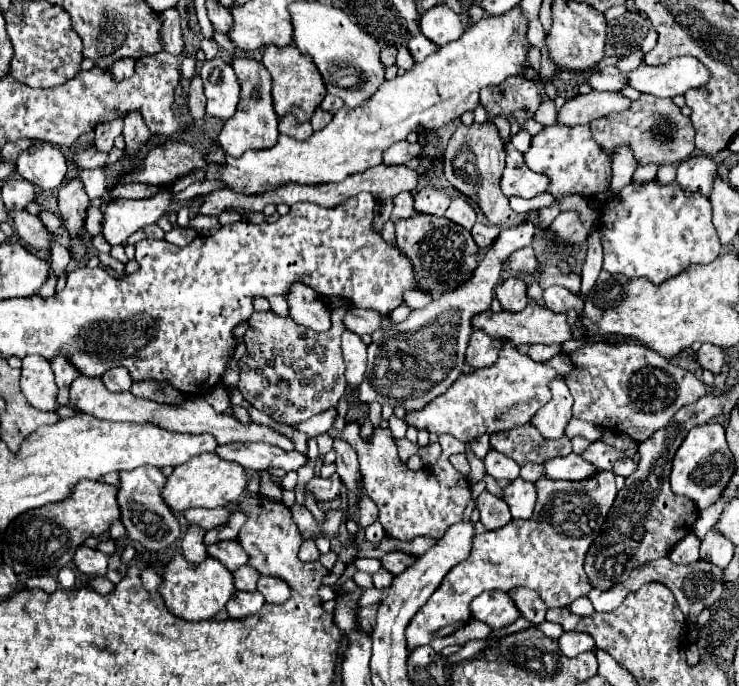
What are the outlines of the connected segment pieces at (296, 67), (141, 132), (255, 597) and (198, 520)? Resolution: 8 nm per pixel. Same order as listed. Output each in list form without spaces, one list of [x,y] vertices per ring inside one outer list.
[[[268,45],[262,57],[264,67],[270,71],[272,75],[272,99],[274,99],[274,111],[276,115],[282,119],[286,115],[298,115],[300,107],[302,107],[302,115],[306,119],[312,117],[314,109],[322,103],[326,89],[322,83],[322,77],[316,69],[316,65],[310,61],[310,57],[302,55],[294,45],[286,45],[286,47],[276,47],[276,45]]]
[[[130,113],[124,117],[124,129],[122,129],[122,137],[126,141],[126,149],[124,149],[124,157],[134,157],[152,137],[152,133],[146,129],[140,113]]]
[[[234,591],[234,597],[230,597],[230,601],[226,603],[226,611],[232,619],[244,619],[248,615],[258,613],[258,609],[262,609],[264,605],[264,597],[256,591],[256,593],[246,593],[246,591]]]
[[[222,507],[220,511],[212,511],[212,509],[190,509],[186,515],[190,525],[200,525],[202,529],[216,529],[228,523],[230,511],[226,507]]]

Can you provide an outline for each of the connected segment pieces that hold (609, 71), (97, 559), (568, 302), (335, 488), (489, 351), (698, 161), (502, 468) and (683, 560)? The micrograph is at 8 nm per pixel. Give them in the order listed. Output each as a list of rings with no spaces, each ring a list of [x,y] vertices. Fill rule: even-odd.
[[[604,67],[596,73],[590,73],[586,83],[596,91],[620,91],[626,87],[626,75],[620,73],[616,67]]]
[[[80,545],[72,557],[72,563],[74,563],[76,571],[80,571],[84,575],[104,577],[106,567],[108,567],[108,555],[98,549],[90,549],[90,547]]]
[[[550,287],[544,289],[544,305],[554,313],[566,313],[566,309],[580,309],[582,311],[582,297],[570,293],[564,287]]]
[[[334,473],[328,479],[322,477],[312,477],[306,485],[304,485],[304,493],[312,493],[316,501],[330,501],[336,499],[342,487],[342,479],[338,477],[338,473]]]
[[[474,331],[472,337],[470,337],[470,343],[468,343],[468,349],[466,349],[466,361],[474,369],[490,367],[498,359],[502,343],[504,341],[492,339],[486,333],[482,333],[482,331]]]
[[[694,155],[678,165],[676,181],[686,191],[700,191],[702,195],[710,195],[712,181],[718,175],[716,163],[706,155]]]
[[[490,449],[484,457],[484,467],[486,467],[486,473],[492,475],[494,479],[506,479],[506,481],[514,481],[520,473],[520,467],[516,461],[510,461],[510,457]]]
[[[688,533],[672,551],[670,551],[670,561],[674,561],[676,565],[692,565],[694,561],[698,561],[698,549],[700,549],[700,541],[694,537],[694,533]]]

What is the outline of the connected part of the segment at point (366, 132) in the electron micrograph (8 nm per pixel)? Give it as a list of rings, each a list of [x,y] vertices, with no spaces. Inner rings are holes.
[[[520,5],[498,17],[482,17],[468,27],[460,39],[440,47],[404,75],[384,81],[384,85],[362,105],[354,109],[344,105],[338,109],[332,121],[322,131],[314,131],[306,141],[280,135],[278,143],[270,149],[250,149],[242,157],[226,157],[220,165],[218,181],[234,193],[260,195],[288,183],[320,185],[342,181],[352,173],[362,173],[382,163],[382,151],[396,141],[404,141],[408,133],[440,129],[458,119],[464,111],[474,111],[482,87],[500,85],[512,75],[524,75],[532,67],[528,61],[530,43],[526,31],[528,19],[522,15]]]

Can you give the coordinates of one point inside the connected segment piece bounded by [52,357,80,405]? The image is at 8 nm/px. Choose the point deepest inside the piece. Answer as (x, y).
(65, 373)

